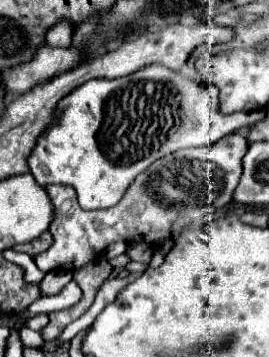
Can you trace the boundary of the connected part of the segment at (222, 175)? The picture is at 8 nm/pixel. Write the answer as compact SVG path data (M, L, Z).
M224 136L212 146L176 150L156 160L146 172L142 172L124 198L106 210L82 210L76 200L76 192L68 186L46 186L50 202L54 204L54 216L50 232L54 244L34 256L36 266L46 274L52 270L78 270L84 264L96 260L112 242L124 240L128 244L154 244L160 238L174 238L182 226L204 222L204 218L228 204L232 192L238 186L242 174L244 150L248 152L248 140L244 136Z

